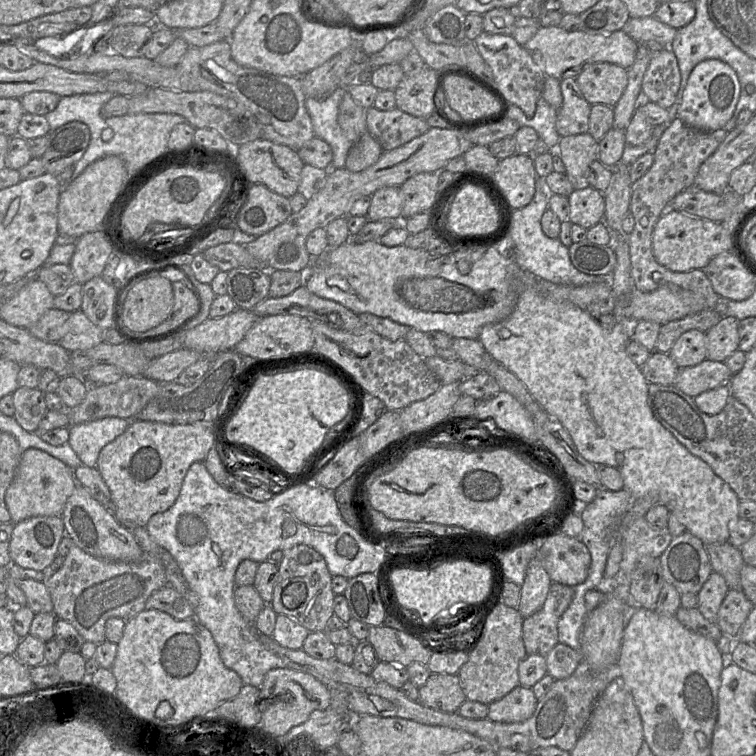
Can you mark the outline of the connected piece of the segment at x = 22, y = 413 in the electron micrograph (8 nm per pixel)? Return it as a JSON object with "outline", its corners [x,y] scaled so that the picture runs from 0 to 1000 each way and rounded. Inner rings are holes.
{"outline":[[[24,512],[17,521],[19,553],[37,571],[48,571],[63,538],[60,520],[50,513]]]}

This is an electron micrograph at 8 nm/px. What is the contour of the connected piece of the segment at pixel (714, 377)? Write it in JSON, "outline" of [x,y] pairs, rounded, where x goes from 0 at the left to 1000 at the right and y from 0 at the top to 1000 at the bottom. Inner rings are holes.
{"outline":[[[933,475],[923,483],[899,488],[892,511],[919,526],[937,516],[966,509],[970,496],[959,479]]]}

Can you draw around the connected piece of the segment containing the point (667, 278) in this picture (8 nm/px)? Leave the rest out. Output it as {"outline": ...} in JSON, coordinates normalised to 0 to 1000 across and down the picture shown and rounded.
{"outline":[[[897,155],[892,156],[864,198],[862,220],[848,235],[836,242],[832,276],[837,283],[840,298],[829,312],[829,320],[833,327],[835,365],[841,384],[858,388],[878,376],[890,376],[929,390],[934,397],[935,409],[944,409],[954,401],[954,396],[958,396],[944,385],[929,356],[893,360],[873,351],[862,333],[862,312],[869,292],[885,275],[889,263],[901,253],[917,246],[927,217],[947,200],[960,179],[958,171],[929,173],[907,165]]]}

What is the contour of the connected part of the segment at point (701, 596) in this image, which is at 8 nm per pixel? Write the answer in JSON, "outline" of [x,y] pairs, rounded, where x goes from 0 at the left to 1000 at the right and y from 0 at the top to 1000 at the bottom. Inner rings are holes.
{"outline":[[[942,755],[937,766],[922,784],[922,804],[933,819],[947,824],[950,807],[958,794],[964,776],[955,761]]]}

